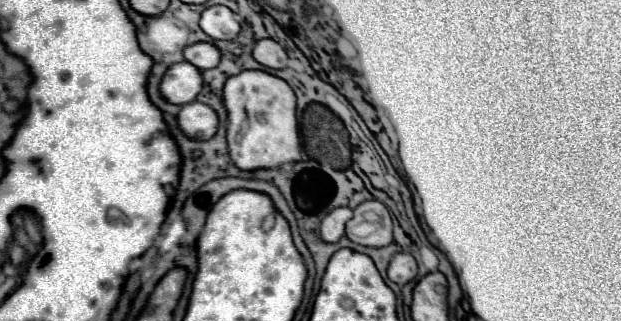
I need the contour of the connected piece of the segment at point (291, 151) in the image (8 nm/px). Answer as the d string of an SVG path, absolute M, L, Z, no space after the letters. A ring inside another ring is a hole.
M243 70L225 82L223 96L229 112L227 144L237 168L275 168L287 162L297 162L301 158L299 126L295 116L297 96L283 78L265 70Z

